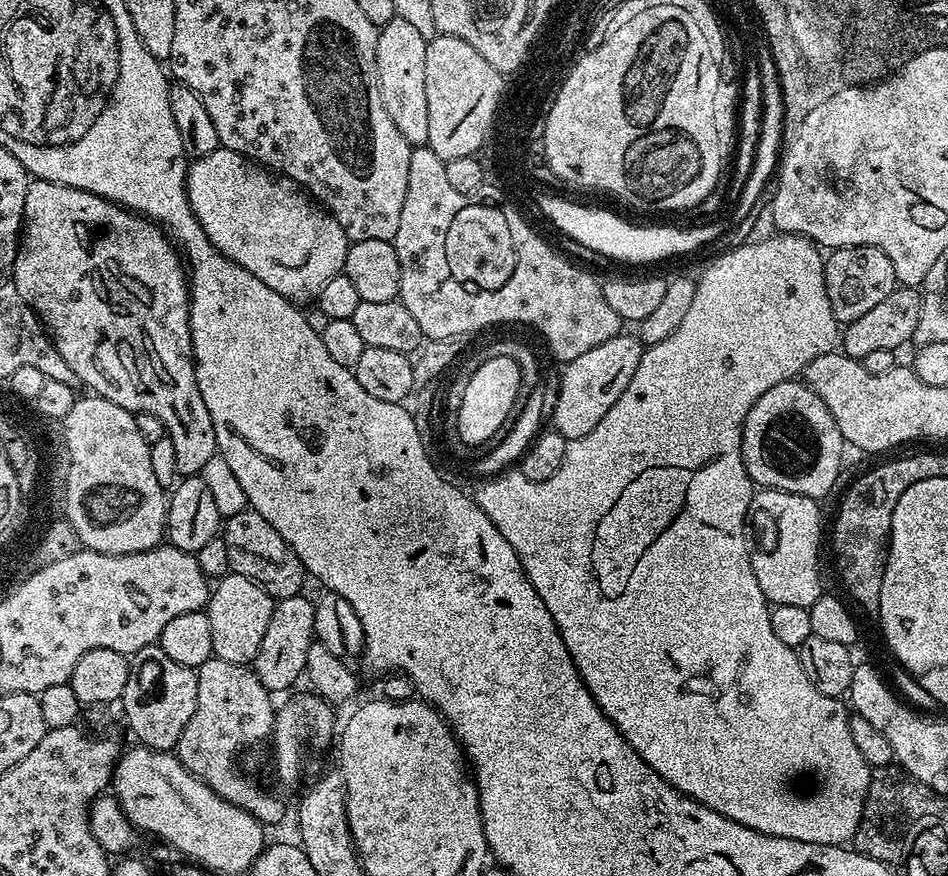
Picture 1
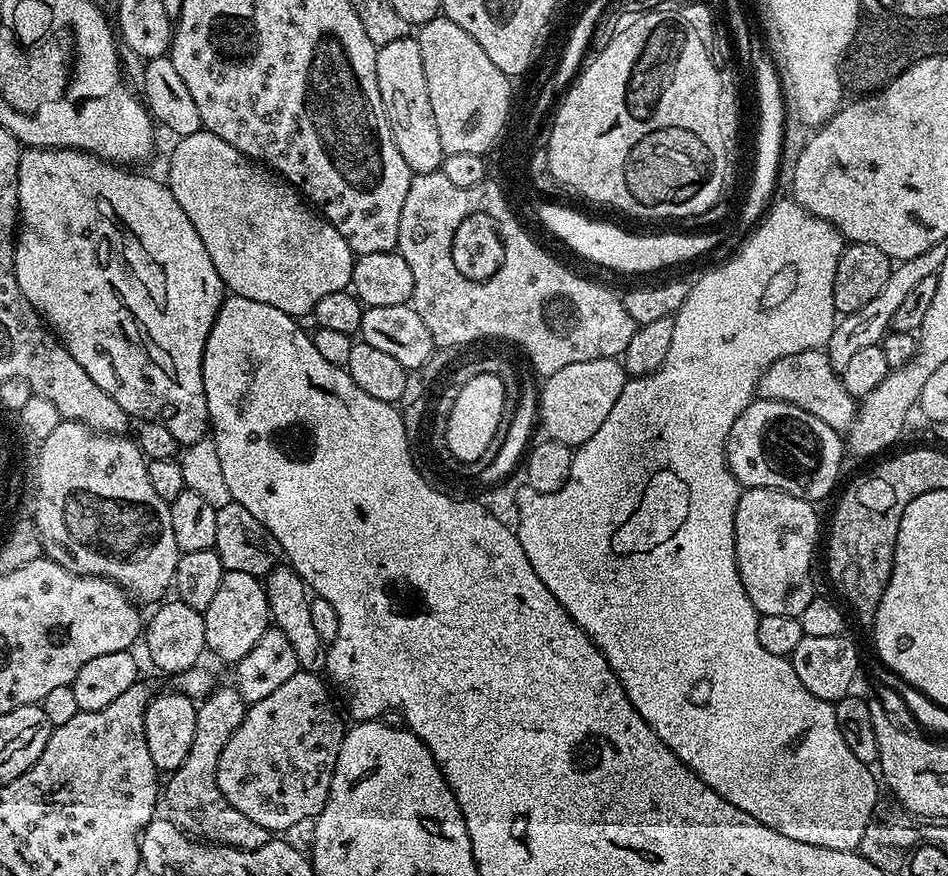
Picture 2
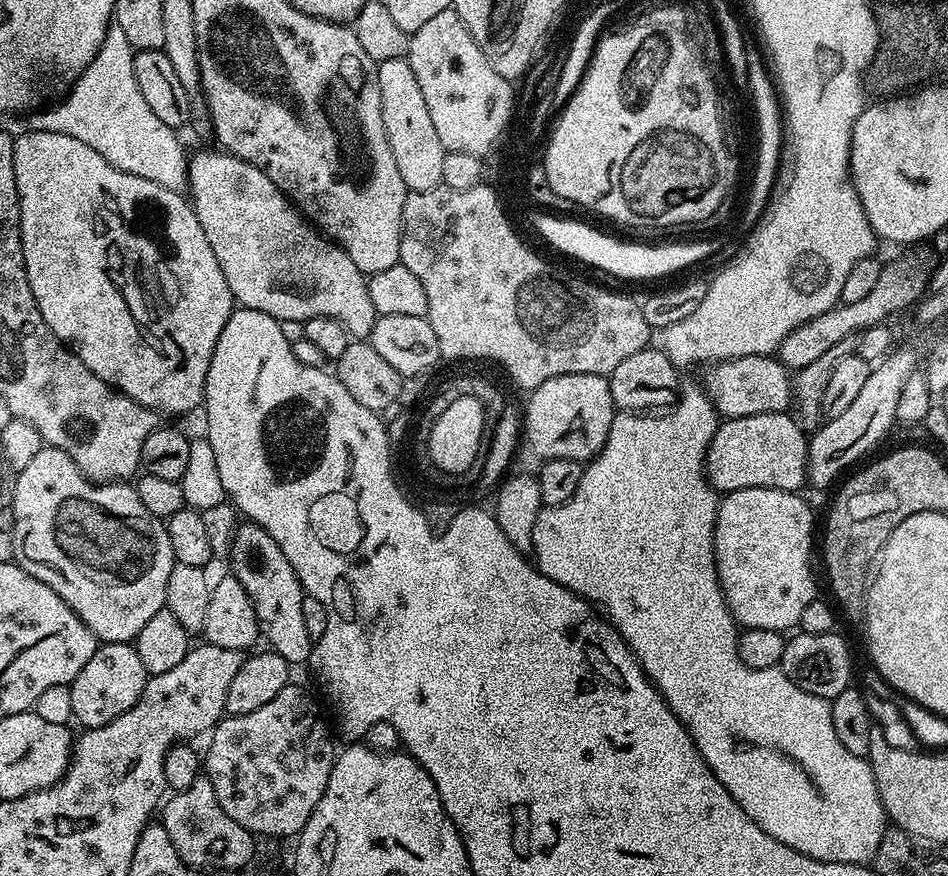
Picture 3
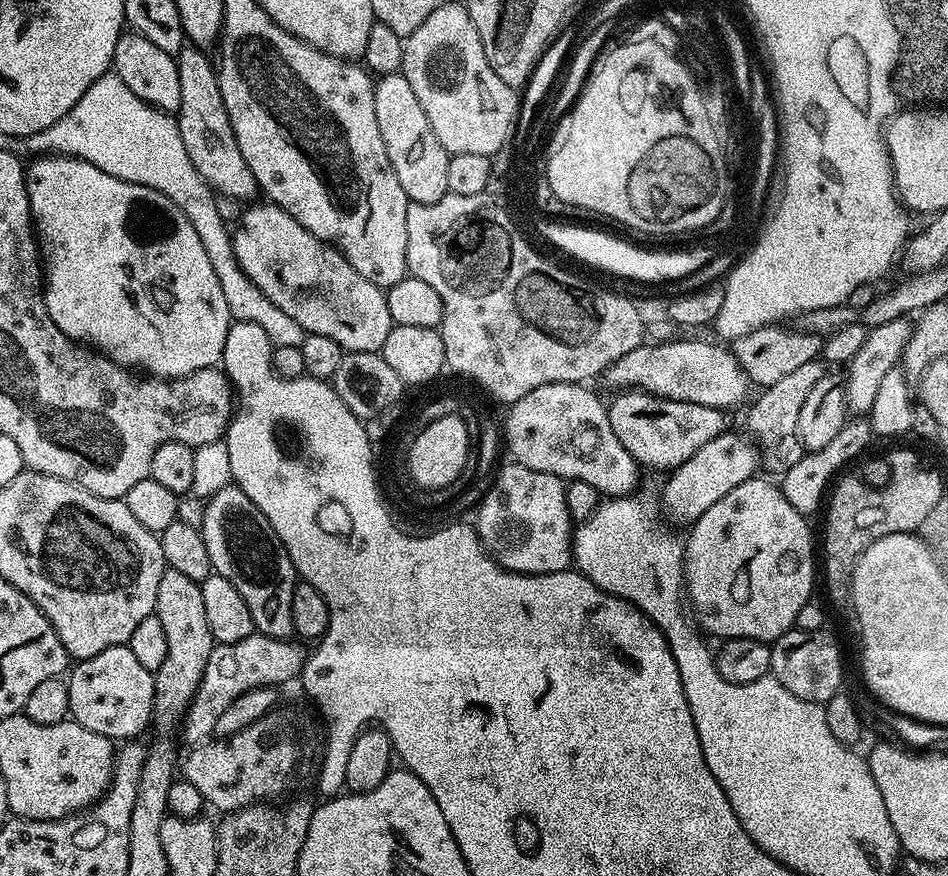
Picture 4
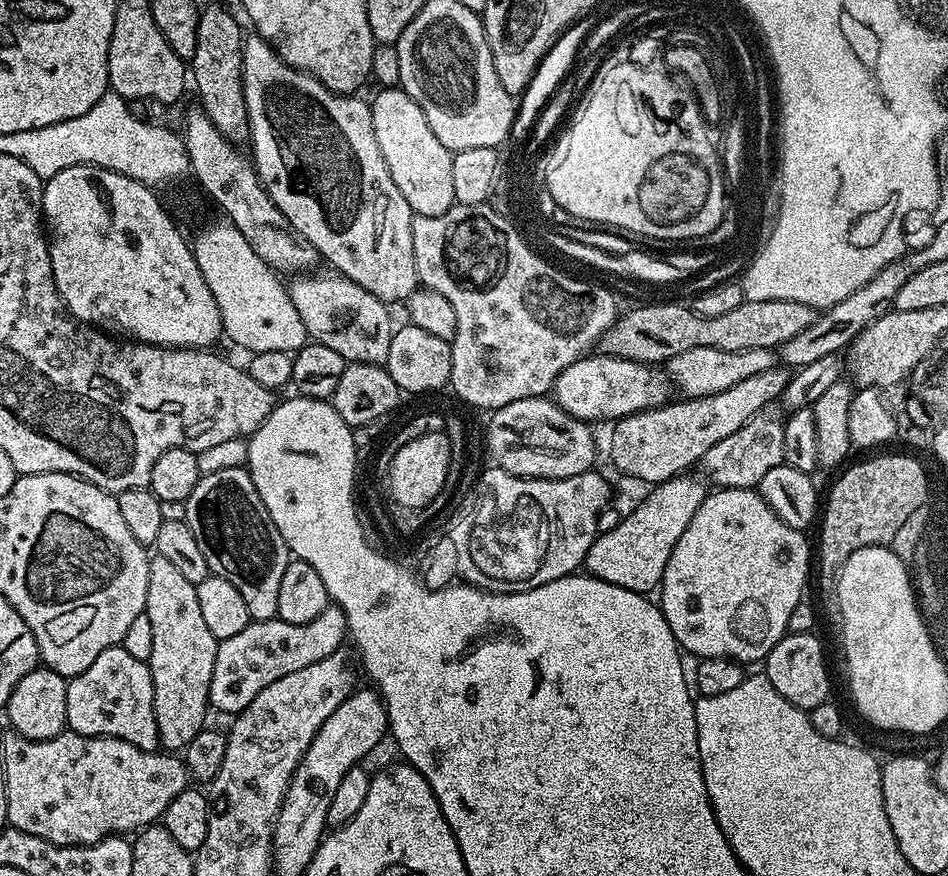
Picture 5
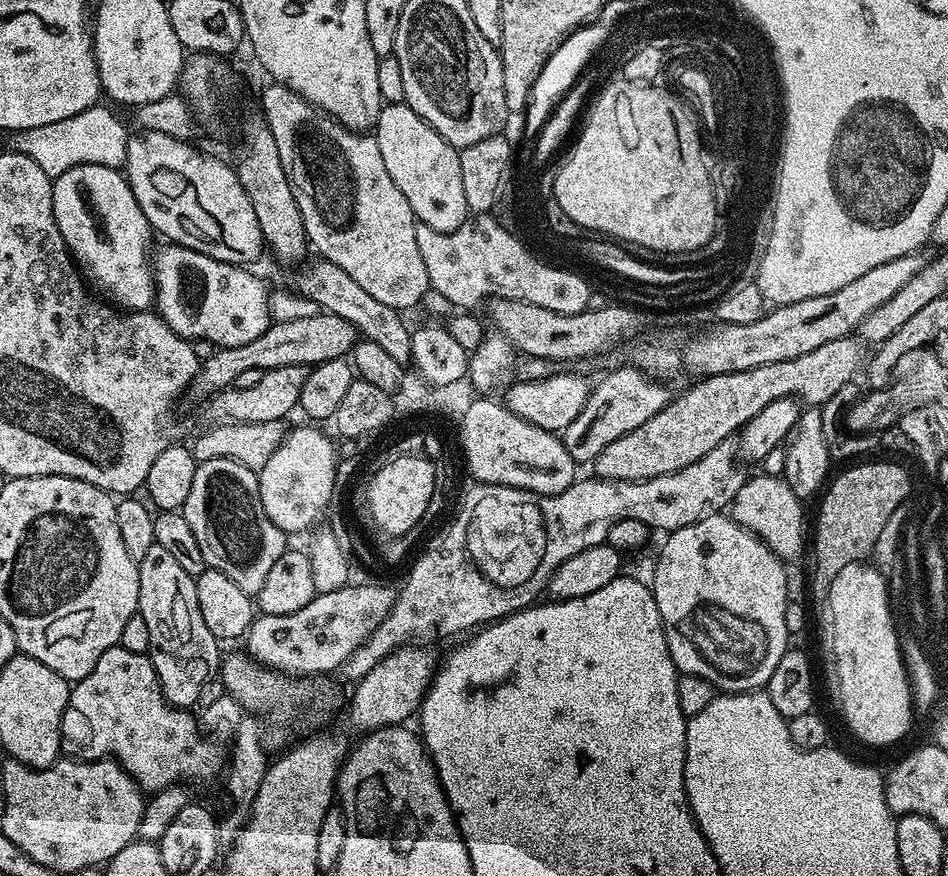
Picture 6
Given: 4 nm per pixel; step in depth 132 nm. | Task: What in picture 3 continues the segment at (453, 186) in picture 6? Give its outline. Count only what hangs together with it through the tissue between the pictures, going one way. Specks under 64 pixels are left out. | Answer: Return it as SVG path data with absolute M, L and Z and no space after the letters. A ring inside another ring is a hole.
M407 59L387 60L377 64L376 73L382 98L382 126L386 126L386 142L390 142L390 154L394 154L394 163L398 166L398 174L402 174L405 188L409 192L425 192L441 187L442 158L445 151L434 131L434 122L430 118L430 110L426 110L426 98L422 98L422 89L418 87L418 78L414 78L414 70L410 70Z

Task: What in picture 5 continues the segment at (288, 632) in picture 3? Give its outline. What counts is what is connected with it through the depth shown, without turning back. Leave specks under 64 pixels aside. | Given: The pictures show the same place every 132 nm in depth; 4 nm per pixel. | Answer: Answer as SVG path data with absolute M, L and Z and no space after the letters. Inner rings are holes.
M247 467L203 473L184 504L184 520L206 557L209 573L226 578L242 593L252 620L277 619L278 586L282 586L290 553L278 526L262 506L262 498L258 498Z

